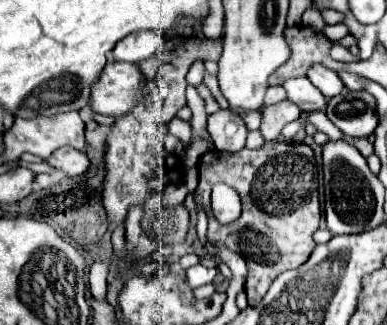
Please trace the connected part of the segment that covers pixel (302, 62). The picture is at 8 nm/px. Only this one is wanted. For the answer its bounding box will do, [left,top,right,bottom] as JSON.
[271,26,347,86]

